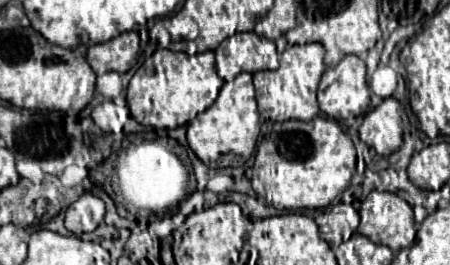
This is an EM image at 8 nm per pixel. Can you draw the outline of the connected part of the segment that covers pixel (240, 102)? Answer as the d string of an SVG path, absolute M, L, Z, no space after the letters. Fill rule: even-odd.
M240 74L232 82L226 82L216 98L216 102L200 112L187 125L186 138L194 154L206 162L208 168L228 168L242 166L254 152L260 134L260 118L256 108L256 96L250 74Z

